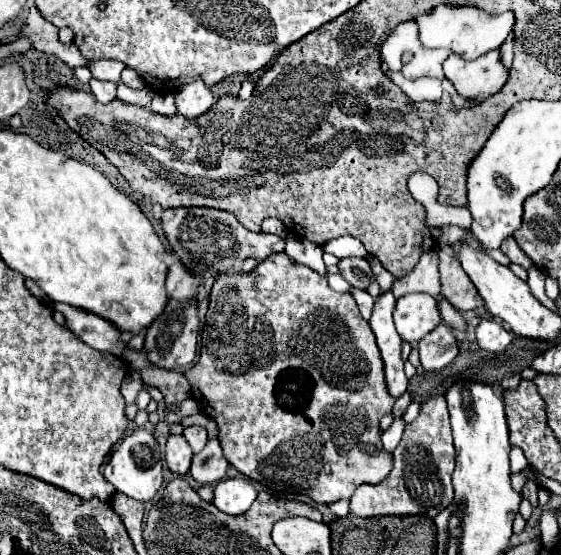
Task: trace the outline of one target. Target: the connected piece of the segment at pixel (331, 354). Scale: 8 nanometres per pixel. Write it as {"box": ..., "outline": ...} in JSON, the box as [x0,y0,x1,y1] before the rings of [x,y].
{"box":[185,254,395,504],"outline":[[[271,254],[251,274],[219,274],[211,296],[209,296],[209,310],[205,316],[205,328],[201,334],[201,352],[197,364],[185,372],[185,378],[191,384],[193,398],[199,402],[203,414],[213,418],[219,426],[219,442],[223,446],[225,458],[231,466],[235,466],[247,478],[263,484],[273,492],[291,492],[291,494],[305,494],[313,502],[319,504],[333,504],[337,500],[349,500],[357,486],[361,484],[379,484],[383,482],[389,472],[393,470],[393,454],[383,448],[381,442],[381,428],[379,420],[387,412],[391,412],[395,398],[389,394],[383,358],[379,354],[375,334],[367,320],[363,320],[357,302],[351,294],[337,294],[329,288],[327,278],[317,274],[307,266],[299,266],[291,262],[287,254]]]}

